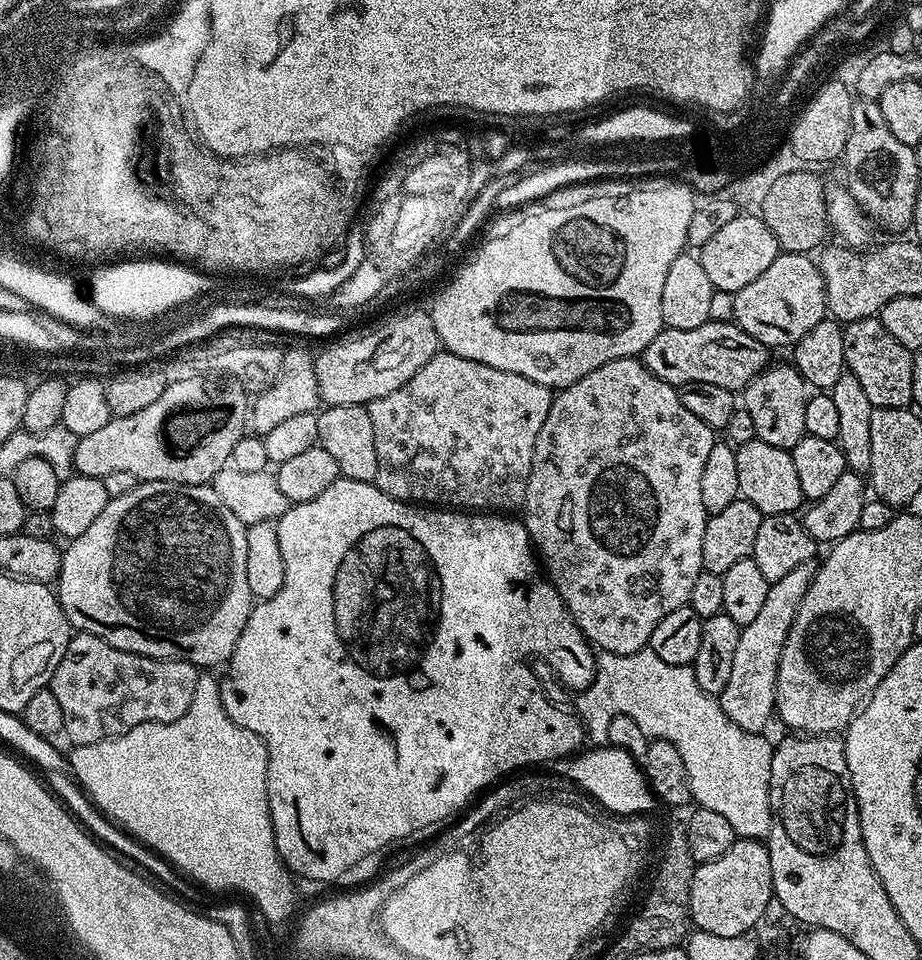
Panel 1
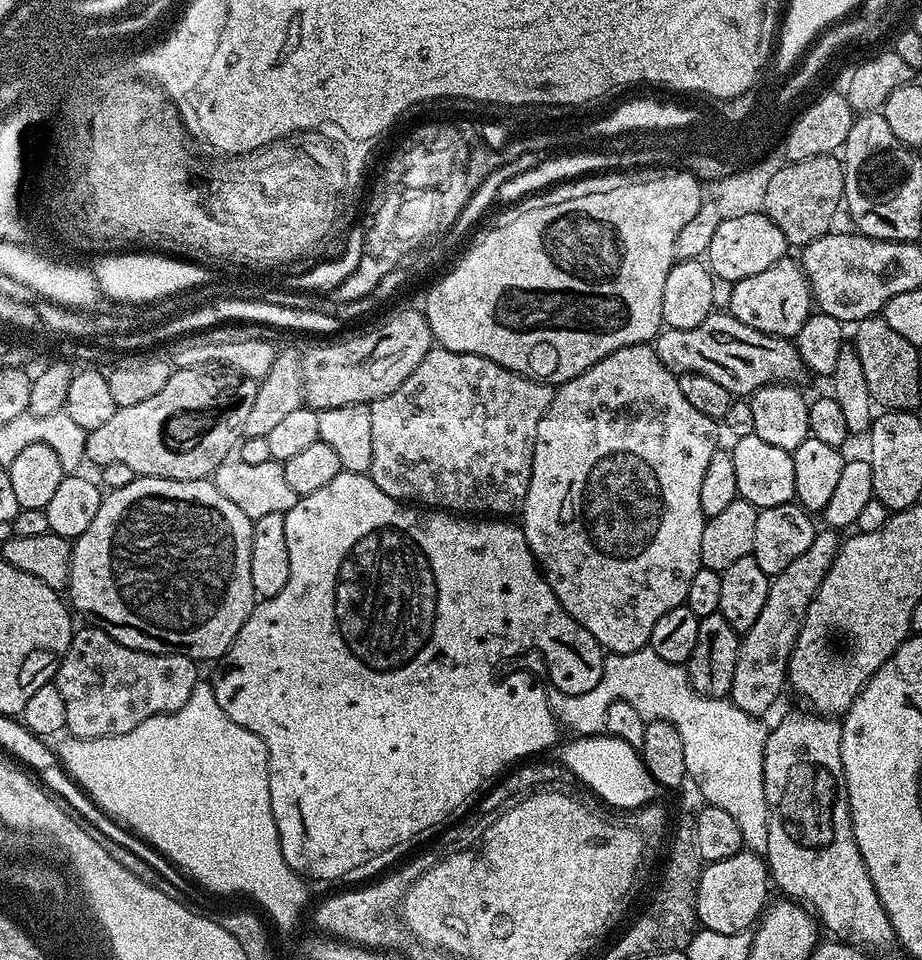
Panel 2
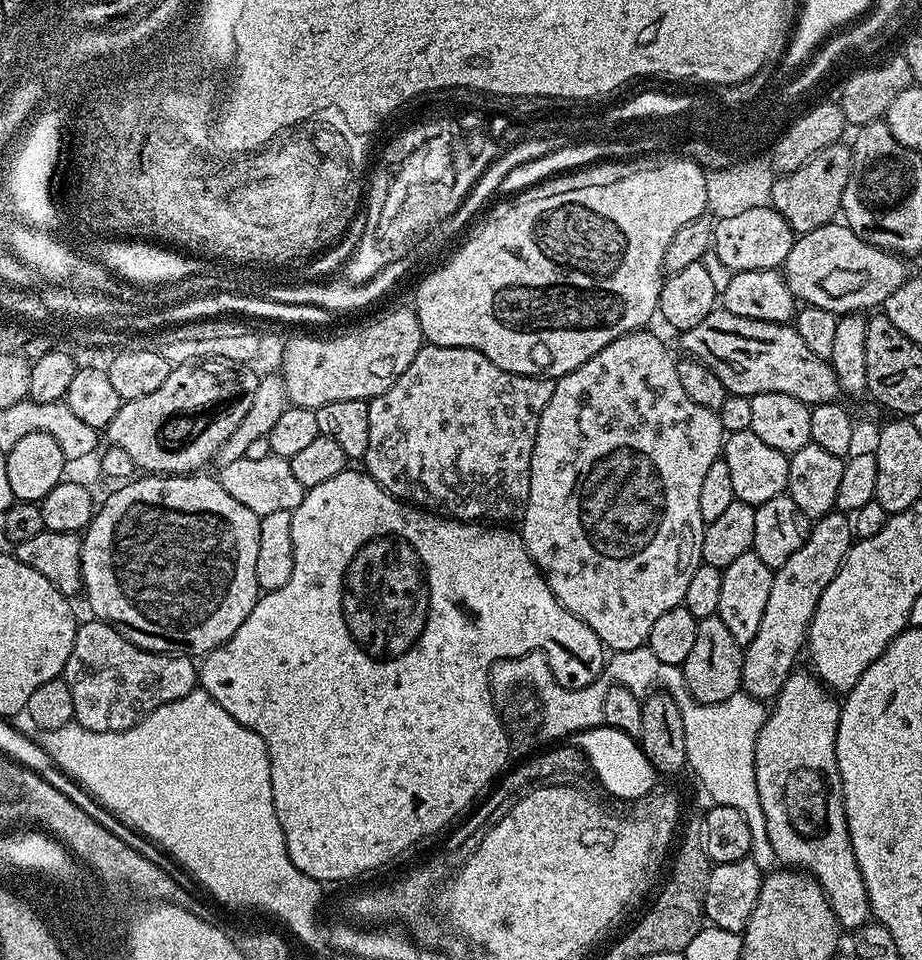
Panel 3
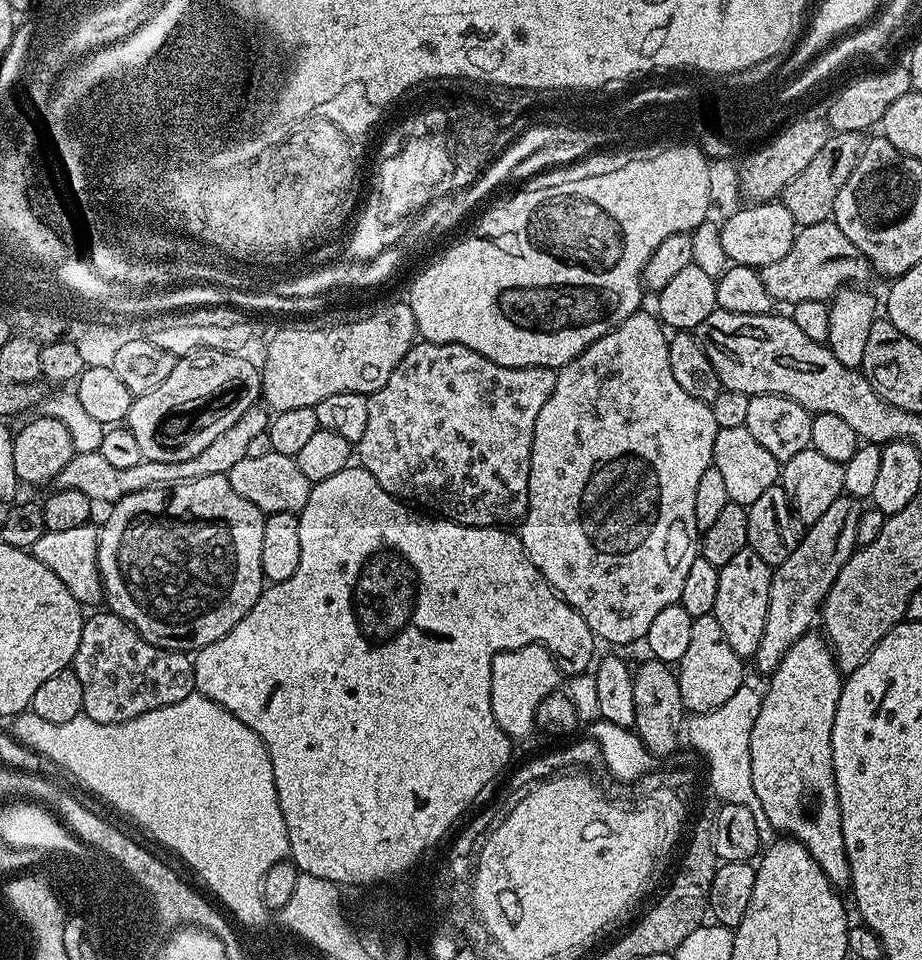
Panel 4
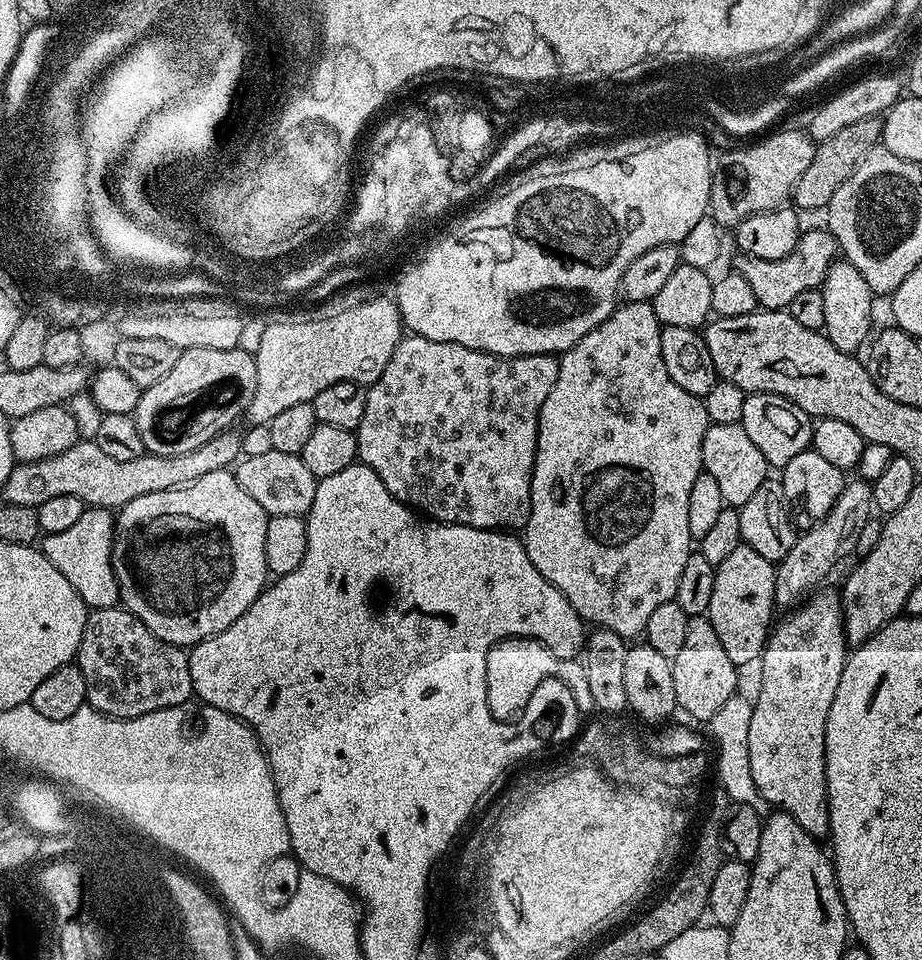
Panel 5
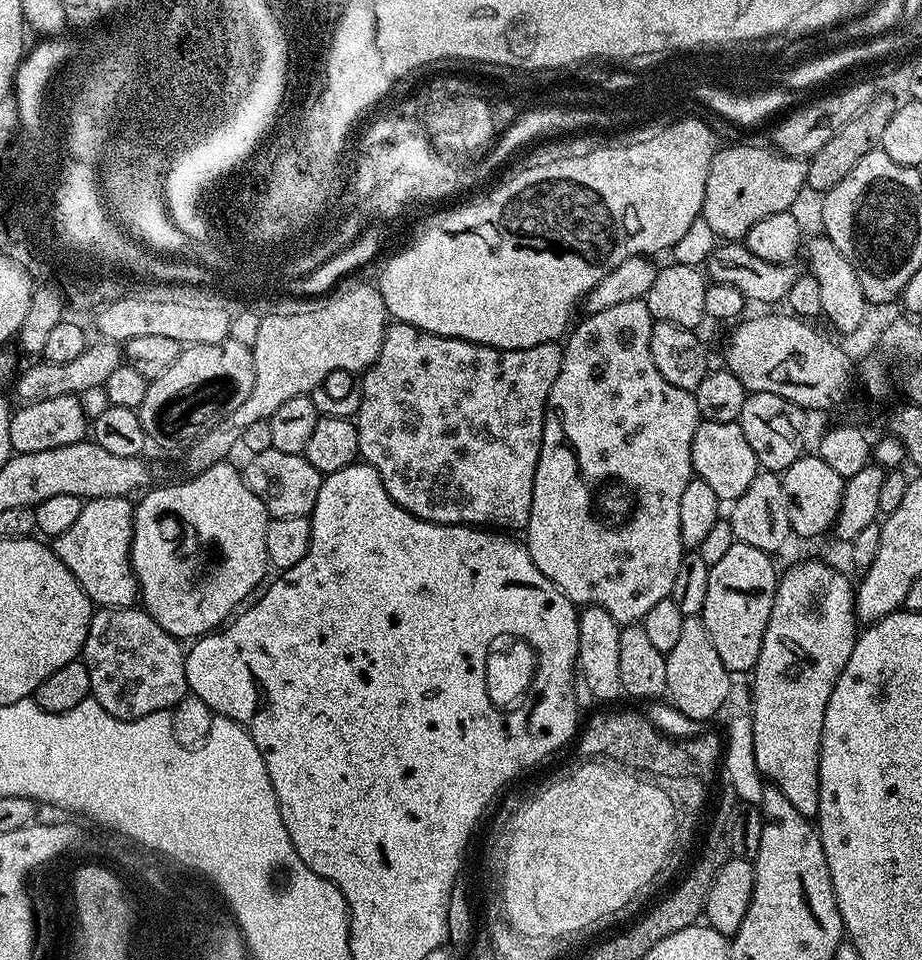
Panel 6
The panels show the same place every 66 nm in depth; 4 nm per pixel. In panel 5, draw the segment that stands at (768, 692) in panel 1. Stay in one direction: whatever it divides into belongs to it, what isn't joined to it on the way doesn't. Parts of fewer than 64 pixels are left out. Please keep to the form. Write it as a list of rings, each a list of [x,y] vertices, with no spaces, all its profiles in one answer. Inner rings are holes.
[[[861,478],[849,479],[842,494],[838,494],[830,514],[826,514],[826,518],[818,521],[814,527],[801,531],[790,554],[786,554],[786,558],[776,564],[776,608],[791,610],[817,591],[827,581],[824,579],[835,570],[836,563],[856,552],[858,534],[862,534],[862,526],[866,526],[866,522],[873,516],[871,483]]]

